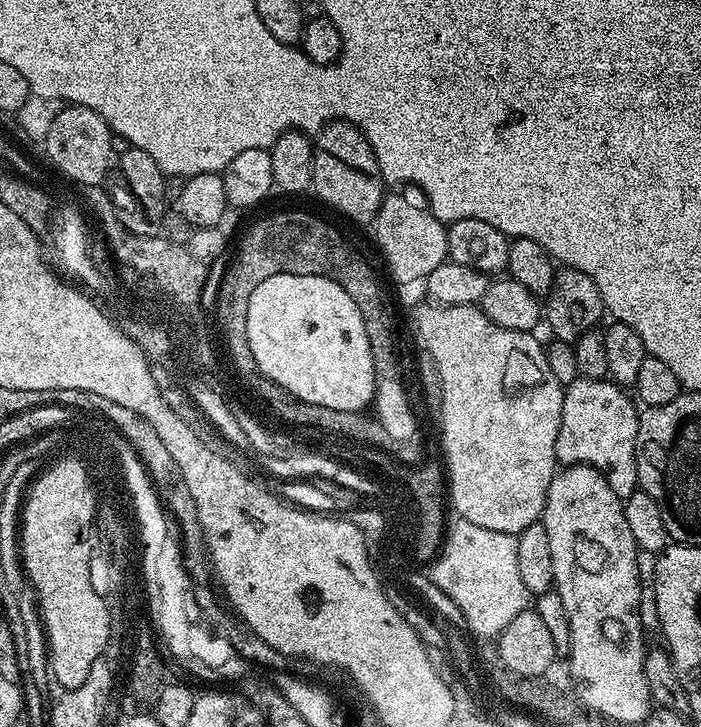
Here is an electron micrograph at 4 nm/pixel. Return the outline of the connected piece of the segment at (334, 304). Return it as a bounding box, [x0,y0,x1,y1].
[246,273,375,411]

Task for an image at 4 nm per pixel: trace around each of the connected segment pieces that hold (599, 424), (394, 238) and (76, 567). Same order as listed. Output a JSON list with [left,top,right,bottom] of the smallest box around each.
[[556,378,640,498],[379,186,448,286],[19,465,108,689]]

